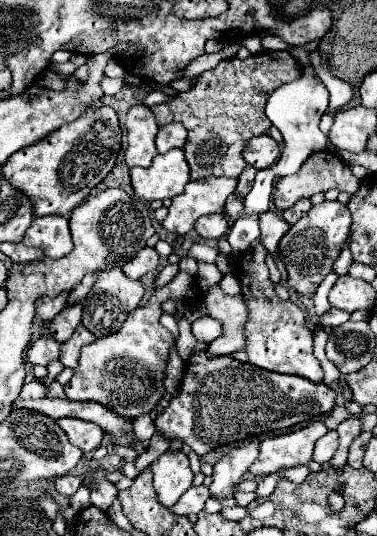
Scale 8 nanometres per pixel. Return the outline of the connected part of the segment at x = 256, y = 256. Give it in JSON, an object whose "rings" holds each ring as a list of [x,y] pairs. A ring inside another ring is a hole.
{"rings":[[[258,240],[252,242],[252,246],[244,252],[244,256],[230,258],[232,274],[236,274],[236,278],[240,280],[242,298],[248,306],[248,320],[244,324],[246,346],[240,352],[234,352],[232,356],[240,362],[248,362],[264,370],[272,370],[280,374],[296,374],[312,382],[322,382],[324,372],[320,362],[312,354],[312,332],[306,328],[304,312],[294,302],[282,302],[276,296],[264,260],[266,260],[266,252]]]}

